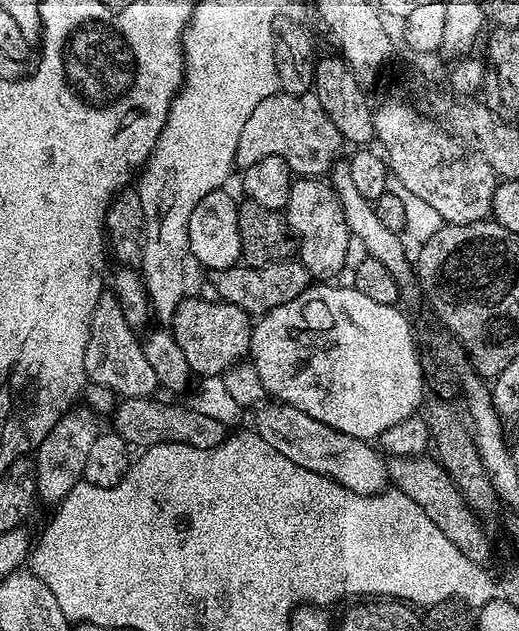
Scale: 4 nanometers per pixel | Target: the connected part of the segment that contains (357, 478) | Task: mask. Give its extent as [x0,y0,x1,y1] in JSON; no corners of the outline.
[253,405,388,496]

